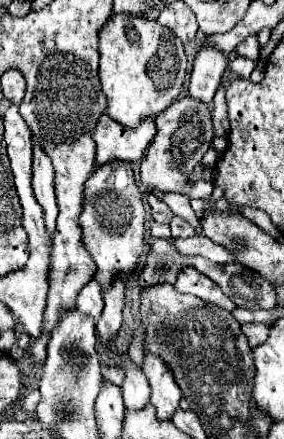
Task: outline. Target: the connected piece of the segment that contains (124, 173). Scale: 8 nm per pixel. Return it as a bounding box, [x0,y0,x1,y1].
[80,161,146,289]

